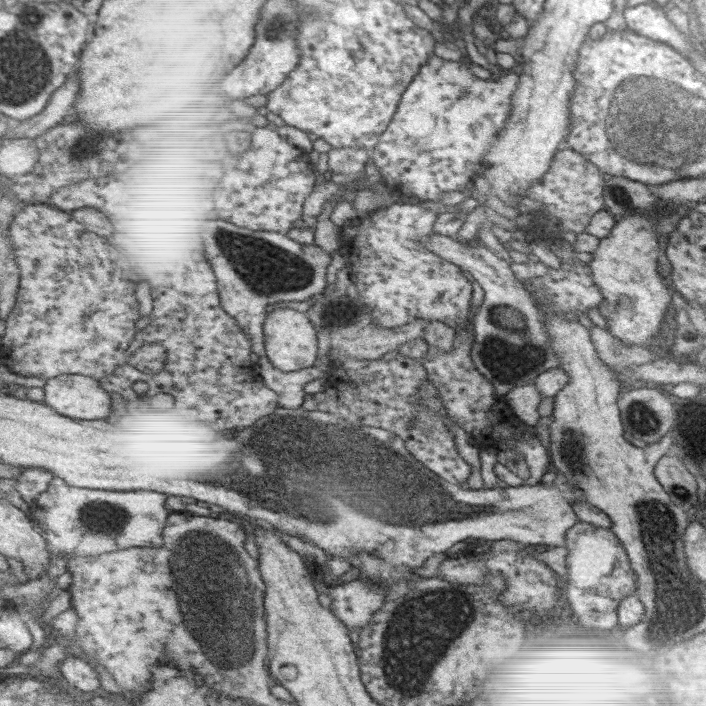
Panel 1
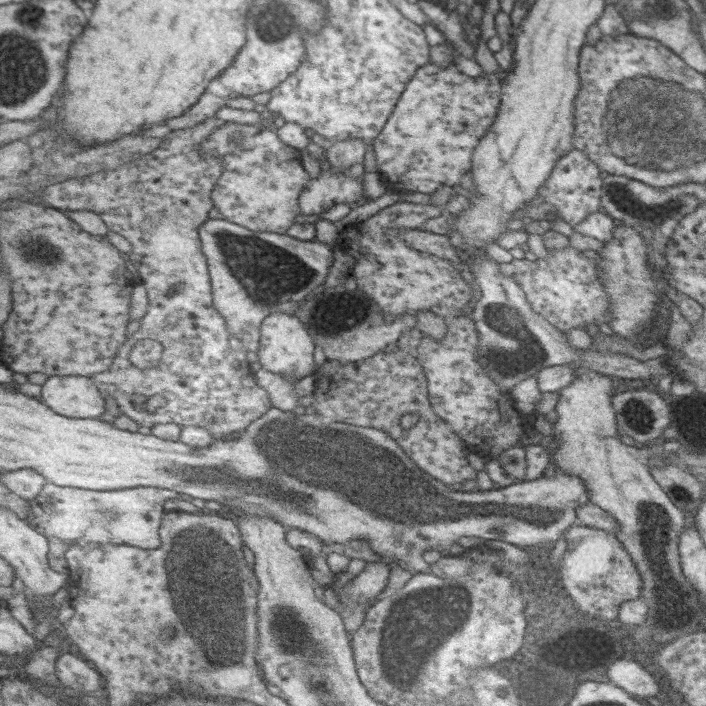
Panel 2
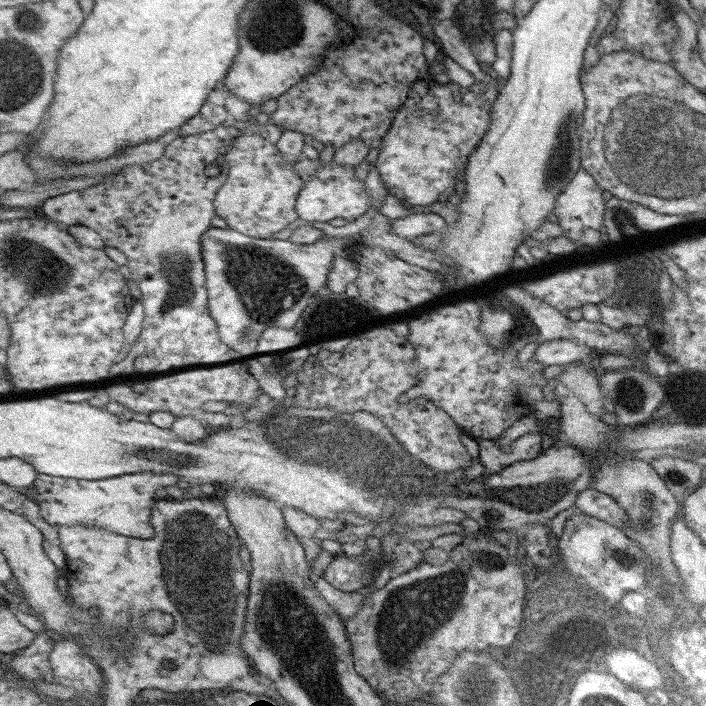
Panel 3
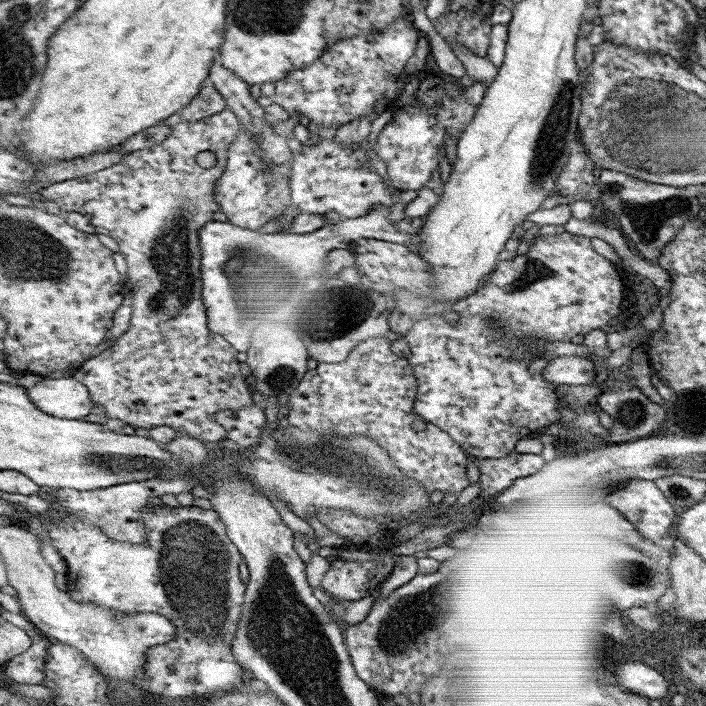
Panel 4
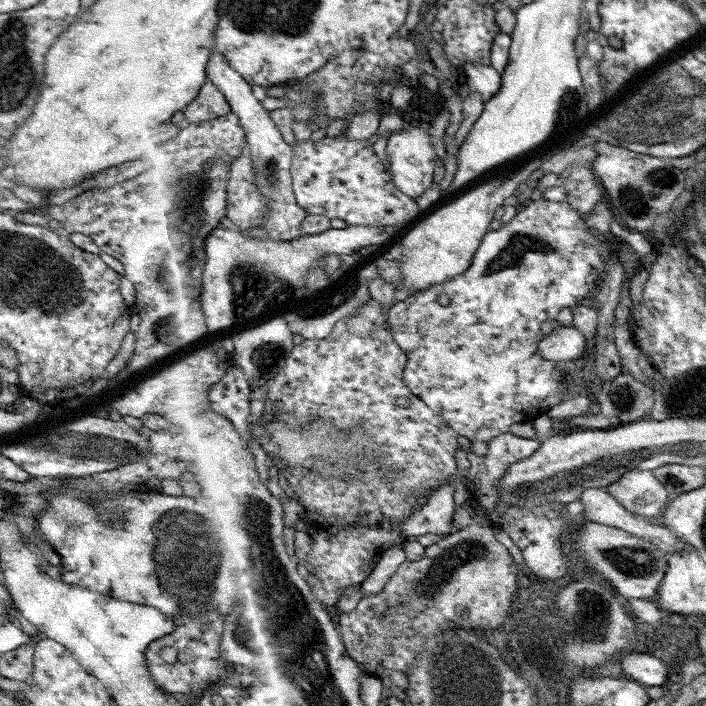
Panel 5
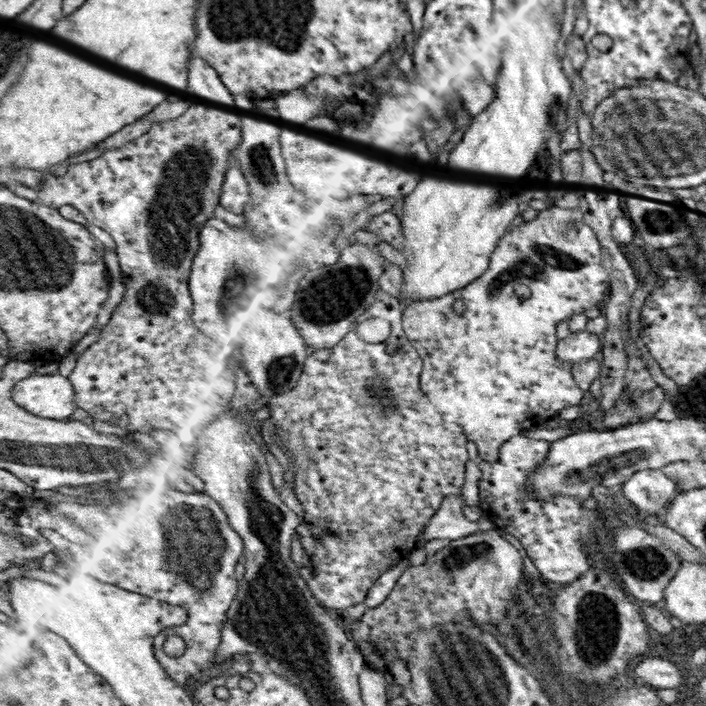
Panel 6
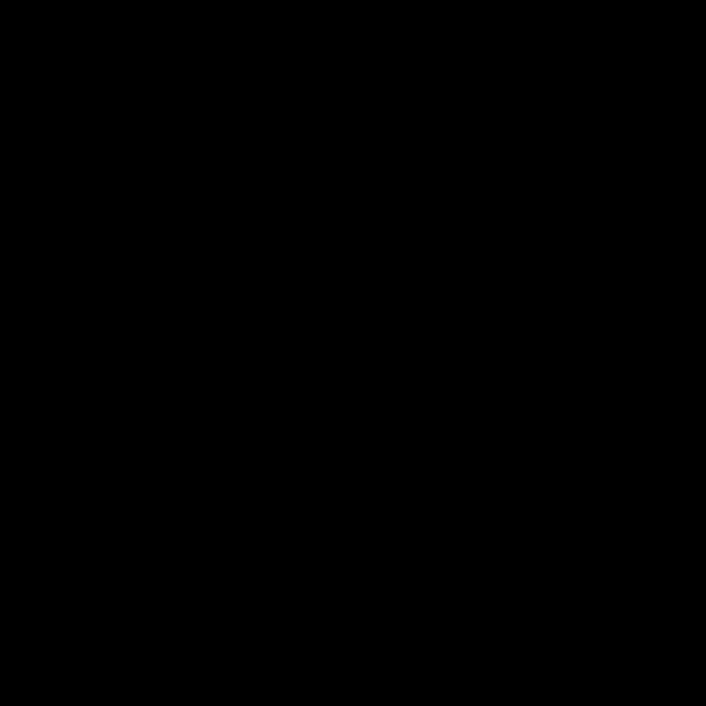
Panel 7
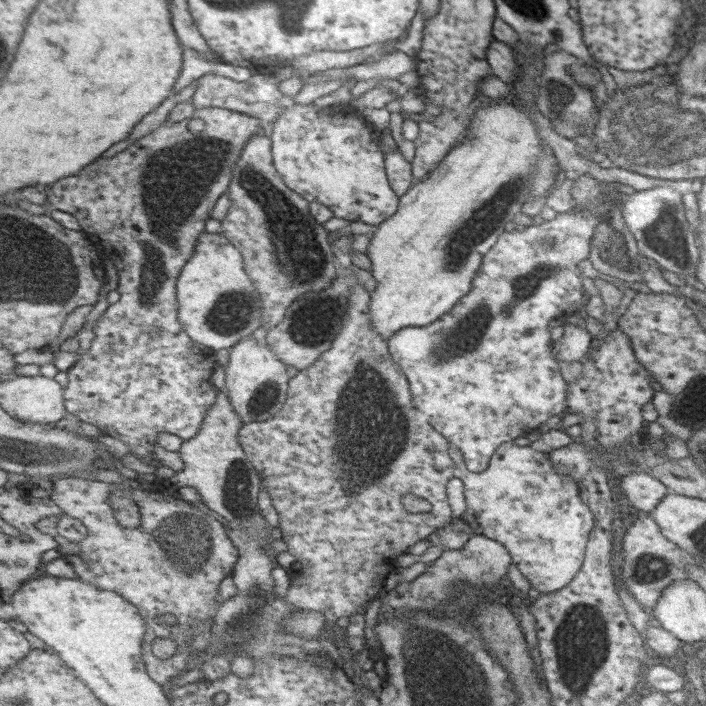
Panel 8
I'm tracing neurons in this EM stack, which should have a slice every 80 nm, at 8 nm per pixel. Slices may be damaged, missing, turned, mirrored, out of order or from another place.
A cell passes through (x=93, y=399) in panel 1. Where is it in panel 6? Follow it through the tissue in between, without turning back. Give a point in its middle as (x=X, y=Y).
(x=51, y=396)

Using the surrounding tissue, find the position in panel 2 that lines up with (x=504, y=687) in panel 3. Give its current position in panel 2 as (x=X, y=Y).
(x=505, y=693)

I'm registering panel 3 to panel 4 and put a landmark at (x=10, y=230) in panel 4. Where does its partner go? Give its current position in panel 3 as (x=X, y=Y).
(x=13, y=245)

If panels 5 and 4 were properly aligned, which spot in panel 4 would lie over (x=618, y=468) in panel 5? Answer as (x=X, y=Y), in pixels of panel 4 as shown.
(x=622, y=480)

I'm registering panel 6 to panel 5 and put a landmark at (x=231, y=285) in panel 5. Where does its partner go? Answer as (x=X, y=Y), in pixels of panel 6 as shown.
(x=225, y=272)

